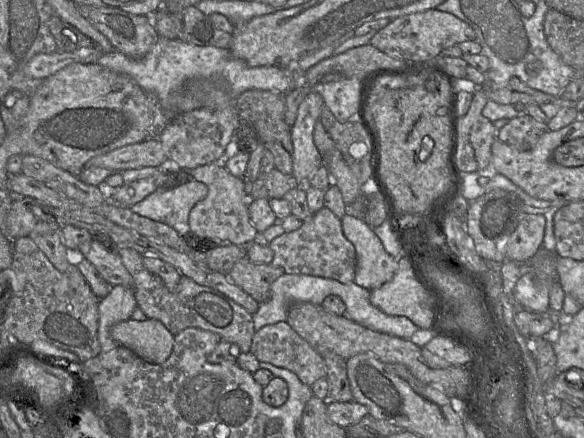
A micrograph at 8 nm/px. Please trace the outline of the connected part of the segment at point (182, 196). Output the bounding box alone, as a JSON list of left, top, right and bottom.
[130,180,207,237]

